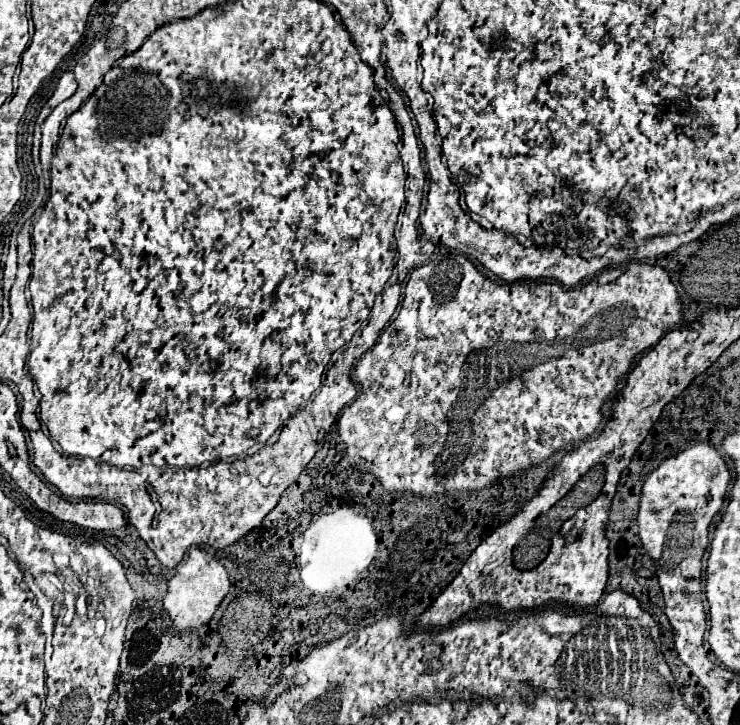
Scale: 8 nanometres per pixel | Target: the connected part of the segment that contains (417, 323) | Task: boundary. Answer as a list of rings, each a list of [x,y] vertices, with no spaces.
[[[458,254],[452,258],[444,258],[440,262],[430,262],[416,268],[404,288],[404,302],[396,316],[396,320],[382,332],[378,342],[372,350],[364,352],[356,364],[356,380],[358,380],[358,396],[356,400],[342,410],[338,418],[338,432],[344,436],[348,460],[354,468],[364,472],[372,472],[384,490],[410,490],[416,494],[472,494],[478,490],[488,488],[498,480],[498,476],[514,474],[528,466],[538,464],[540,460],[552,456],[558,448],[566,444],[578,444],[590,438],[602,422],[602,406],[608,402],[610,394],[616,390],[616,384],[622,376],[626,376],[632,368],[632,358],[644,354],[652,348],[668,330],[678,326],[682,320],[680,302],[676,296],[676,288],[670,282],[670,274],[658,266],[630,262],[620,268],[620,276],[612,282],[600,284],[590,280],[576,288],[564,288],[556,282],[542,282],[542,284],[520,284],[520,282],[506,282],[498,284],[480,274],[474,264]]]

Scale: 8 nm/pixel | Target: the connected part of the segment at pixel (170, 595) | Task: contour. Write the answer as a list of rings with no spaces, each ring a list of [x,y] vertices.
[[[192,546],[184,560],[178,564],[174,576],[168,580],[168,590],[162,598],[164,610],[168,612],[168,616],[172,618],[172,622],[180,628],[200,628],[202,624],[206,624],[214,610],[218,608],[218,604],[222,602],[222,598],[228,594],[230,590],[230,580],[228,574],[224,570],[224,566],[216,560],[216,556],[210,550],[204,550],[200,546]]]

